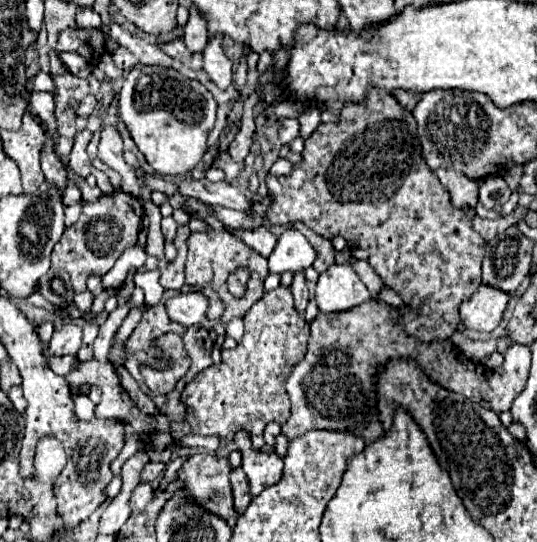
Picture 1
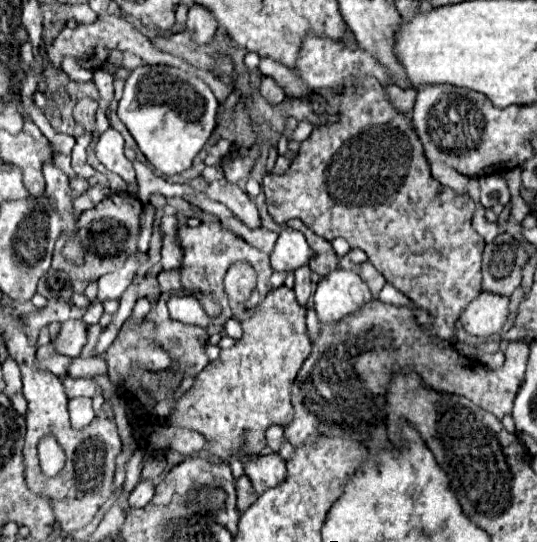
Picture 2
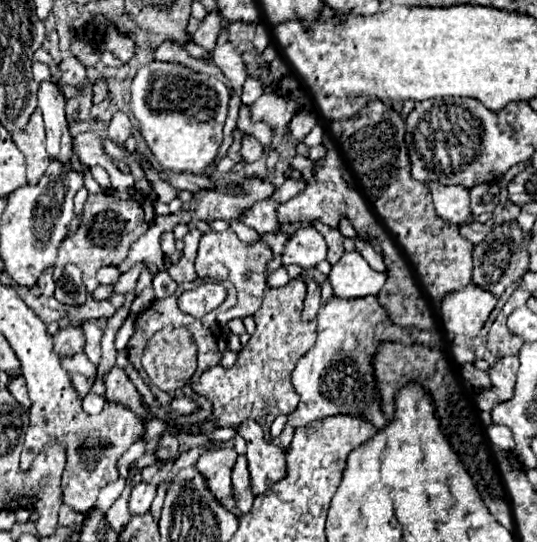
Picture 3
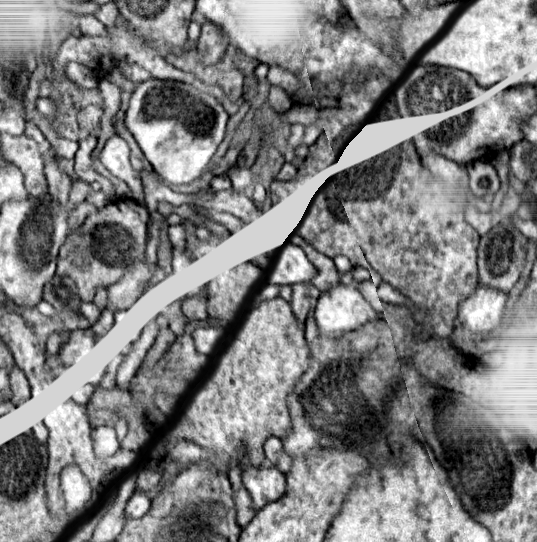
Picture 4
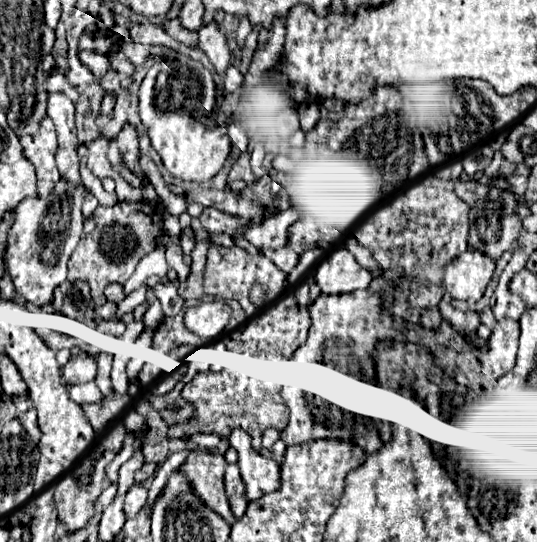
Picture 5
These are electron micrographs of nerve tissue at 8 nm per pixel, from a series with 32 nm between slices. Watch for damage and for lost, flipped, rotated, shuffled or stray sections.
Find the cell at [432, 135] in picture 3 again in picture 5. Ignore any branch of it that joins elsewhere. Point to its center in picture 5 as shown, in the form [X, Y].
[467, 124]

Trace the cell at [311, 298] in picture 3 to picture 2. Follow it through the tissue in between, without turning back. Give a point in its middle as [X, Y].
[304, 275]

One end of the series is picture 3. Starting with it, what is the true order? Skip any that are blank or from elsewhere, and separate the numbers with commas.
3, 5, 1, 4, 2

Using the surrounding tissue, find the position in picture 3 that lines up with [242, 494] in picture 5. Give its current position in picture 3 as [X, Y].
[250, 488]

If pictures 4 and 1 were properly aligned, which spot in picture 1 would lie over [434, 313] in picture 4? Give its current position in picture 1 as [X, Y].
[436, 315]

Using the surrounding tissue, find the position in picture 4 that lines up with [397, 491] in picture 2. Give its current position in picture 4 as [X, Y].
[401, 507]

